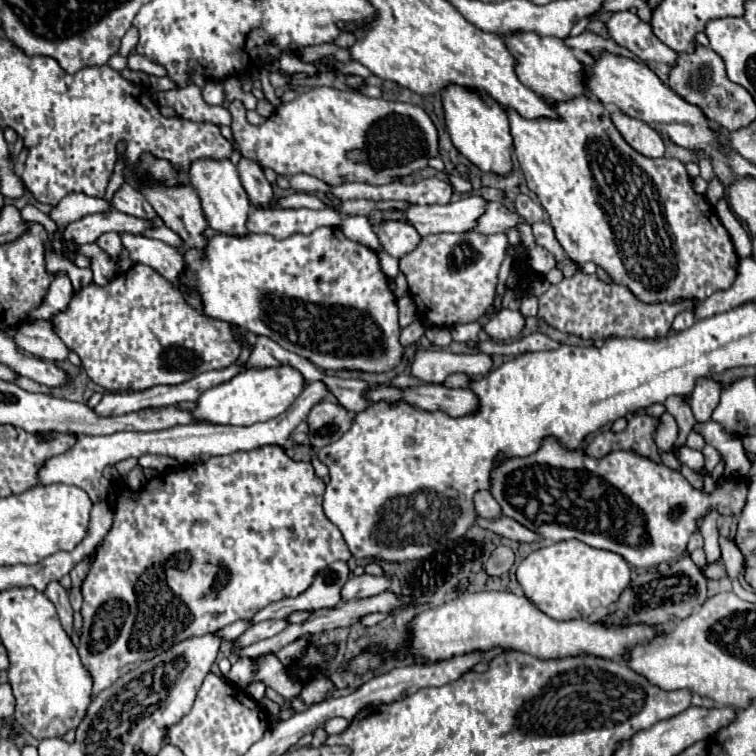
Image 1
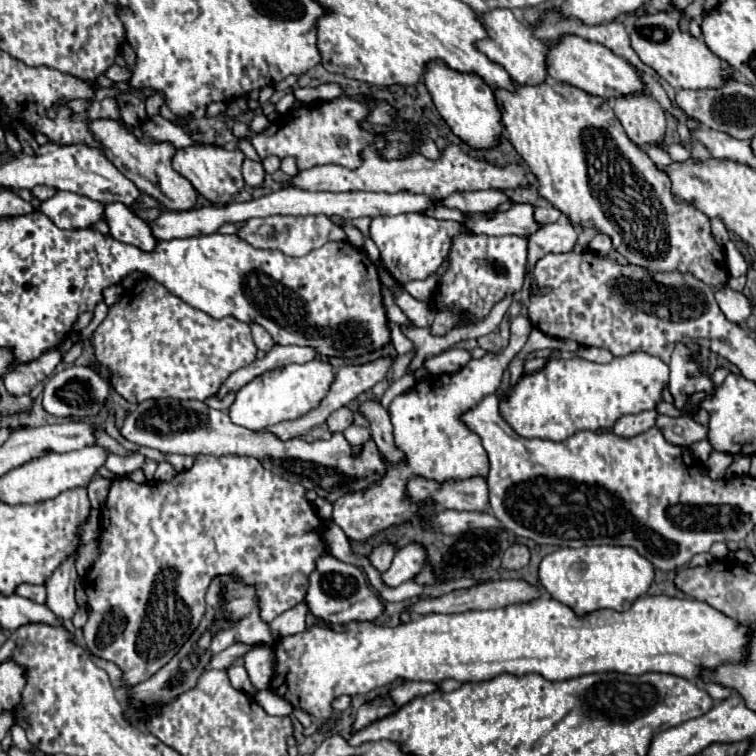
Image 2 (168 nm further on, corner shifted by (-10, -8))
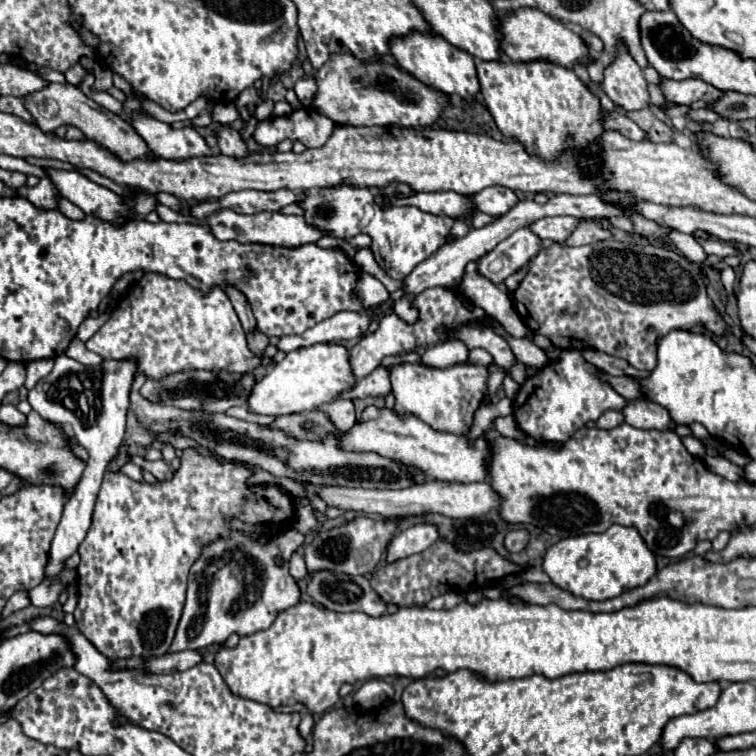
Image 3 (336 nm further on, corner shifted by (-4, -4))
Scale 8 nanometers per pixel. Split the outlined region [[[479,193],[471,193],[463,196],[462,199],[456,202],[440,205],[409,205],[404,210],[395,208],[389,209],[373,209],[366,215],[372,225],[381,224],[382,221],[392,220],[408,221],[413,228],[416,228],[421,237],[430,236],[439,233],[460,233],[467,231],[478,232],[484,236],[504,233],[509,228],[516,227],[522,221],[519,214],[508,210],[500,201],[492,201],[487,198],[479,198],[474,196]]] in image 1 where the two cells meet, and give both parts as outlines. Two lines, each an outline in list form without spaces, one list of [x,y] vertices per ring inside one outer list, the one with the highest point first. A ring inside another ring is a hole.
[[[471,193],[463,196],[462,199],[456,202],[440,205],[409,205],[404,210],[397,210],[395,208],[389,209],[373,209],[366,215],[372,225],[381,224],[382,221],[392,220],[408,221],[413,228],[416,228],[421,237],[430,236],[439,233],[460,233],[472,231],[476,227],[477,219],[480,219],[481,214],[485,209],[487,198],[479,198],[474,196],[479,193]]]
[[[487,199],[483,214],[477,219],[476,227],[472,228],[472,231],[484,236],[504,233],[521,221],[521,216],[508,210],[502,202]]]

